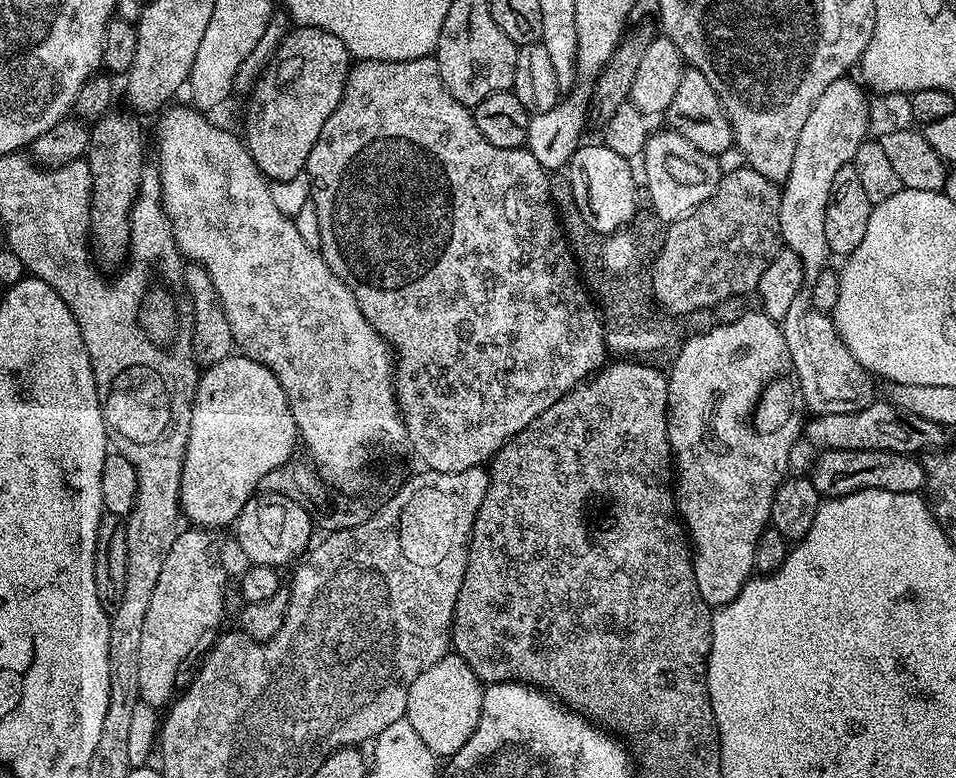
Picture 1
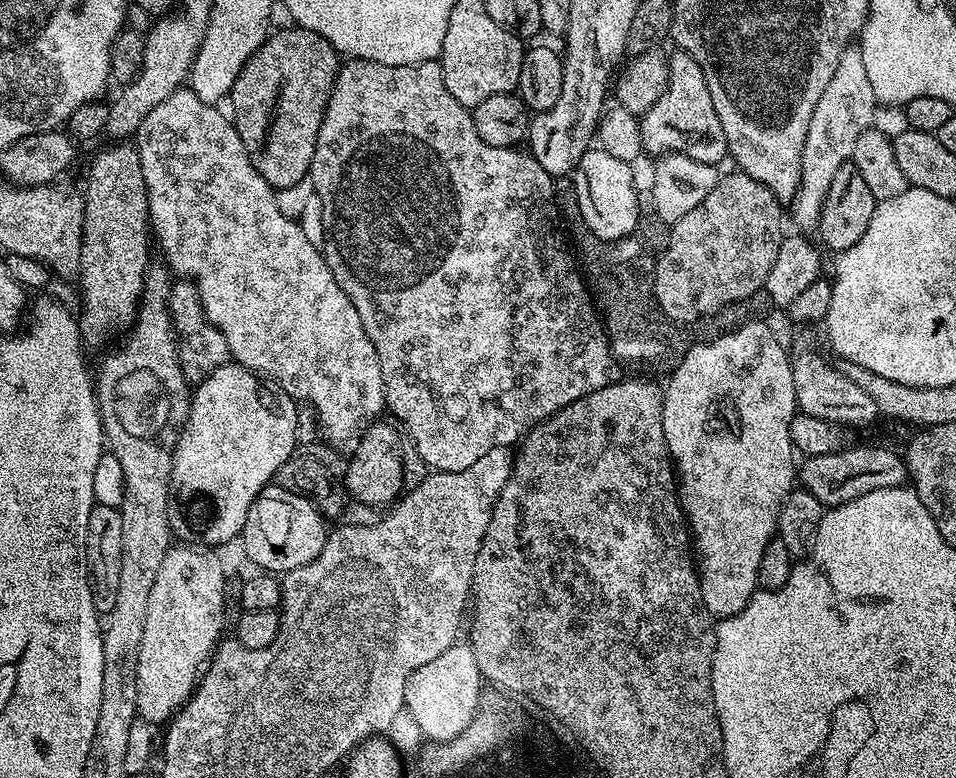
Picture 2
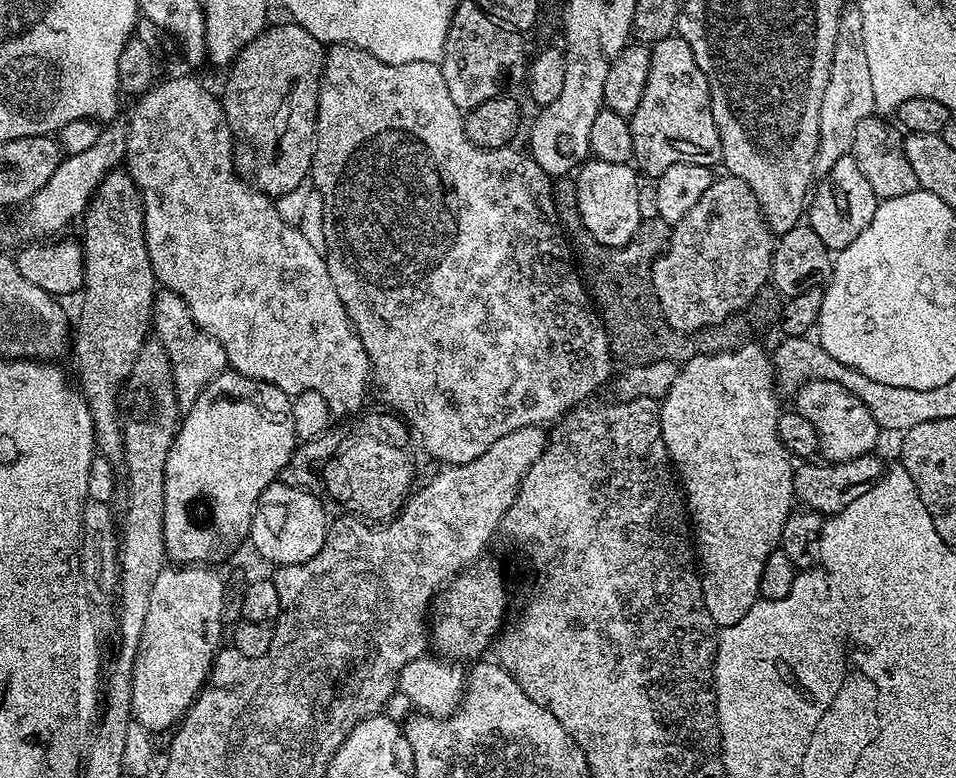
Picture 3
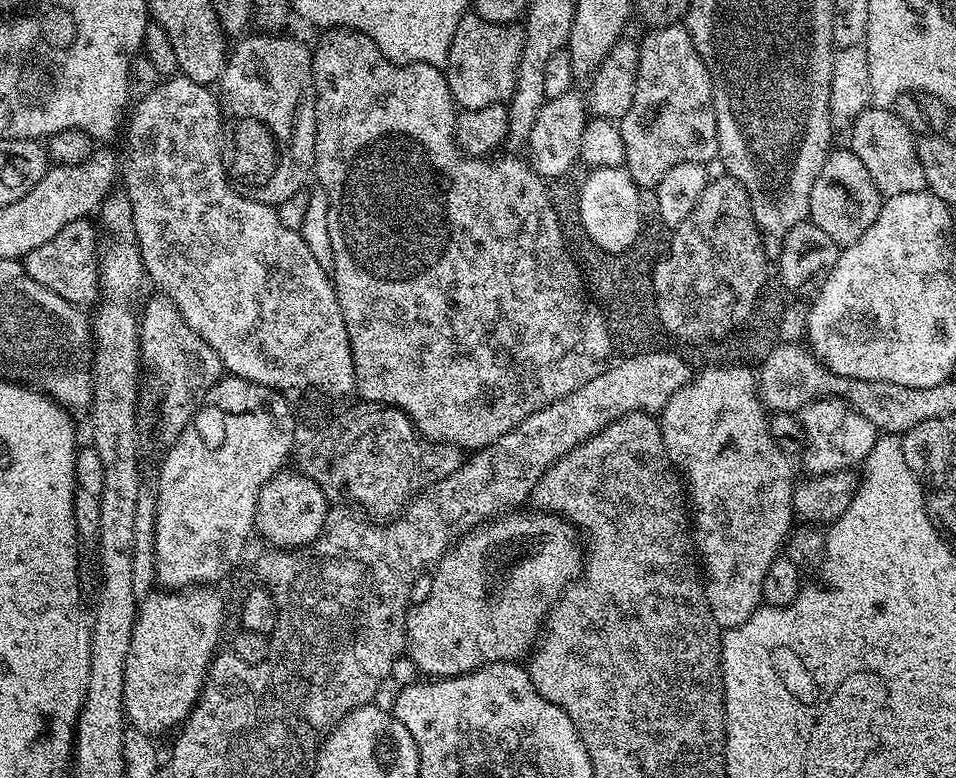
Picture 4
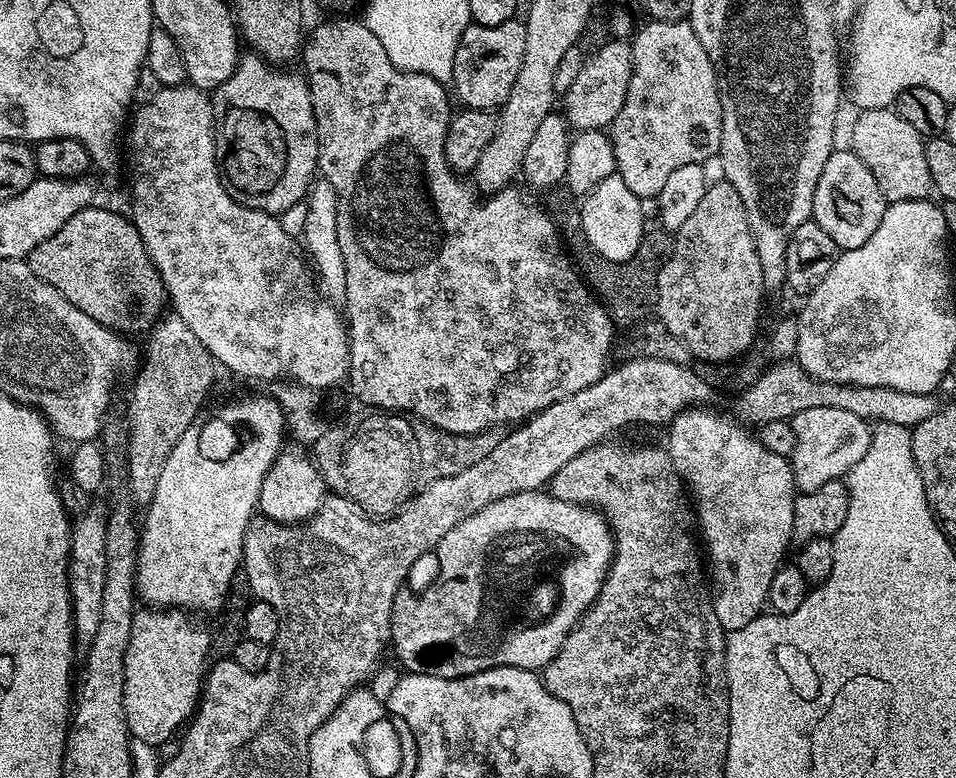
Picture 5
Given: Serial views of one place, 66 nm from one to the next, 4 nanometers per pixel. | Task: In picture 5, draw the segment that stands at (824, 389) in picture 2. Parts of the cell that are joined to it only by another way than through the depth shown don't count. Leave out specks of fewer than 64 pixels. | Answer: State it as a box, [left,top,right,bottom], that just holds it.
[790,408,872,492]

